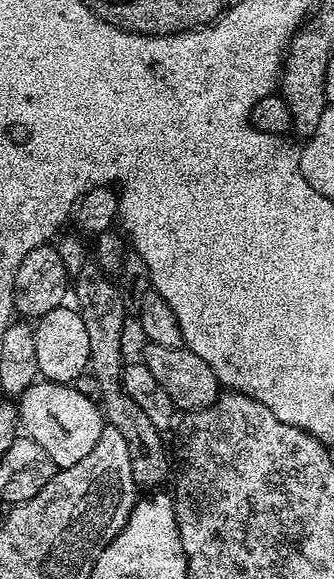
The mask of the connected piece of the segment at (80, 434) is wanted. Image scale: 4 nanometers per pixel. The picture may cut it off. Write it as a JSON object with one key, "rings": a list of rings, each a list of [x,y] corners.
{"rings":[[[39,380],[17,400],[18,421],[24,435],[42,446],[58,469],[70,468],[85,458],[105,427],[98,403],[81,394],[74,385]]]}

